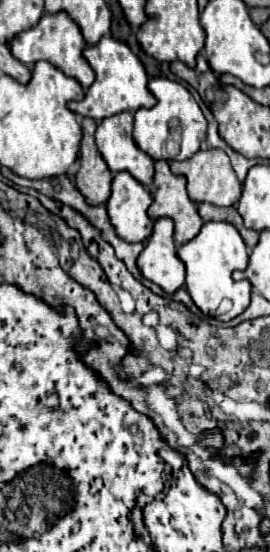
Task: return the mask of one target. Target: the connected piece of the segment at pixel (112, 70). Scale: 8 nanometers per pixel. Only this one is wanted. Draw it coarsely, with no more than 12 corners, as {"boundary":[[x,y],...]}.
{"boundary":[[126,43],[84,49],[96,81],[70,111],[100,121],[154,107],[146,69]]}

